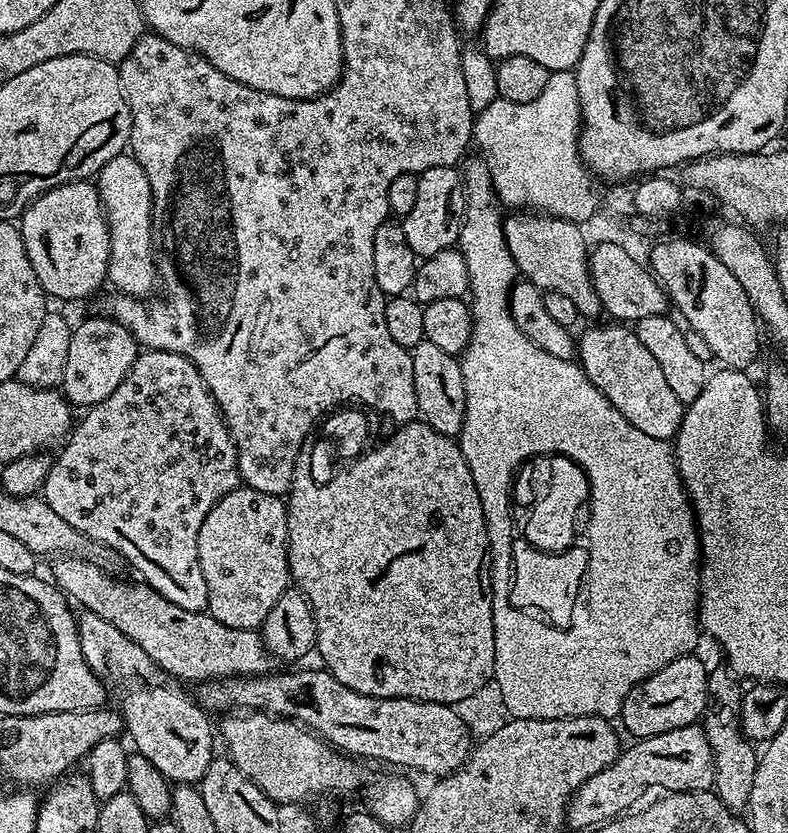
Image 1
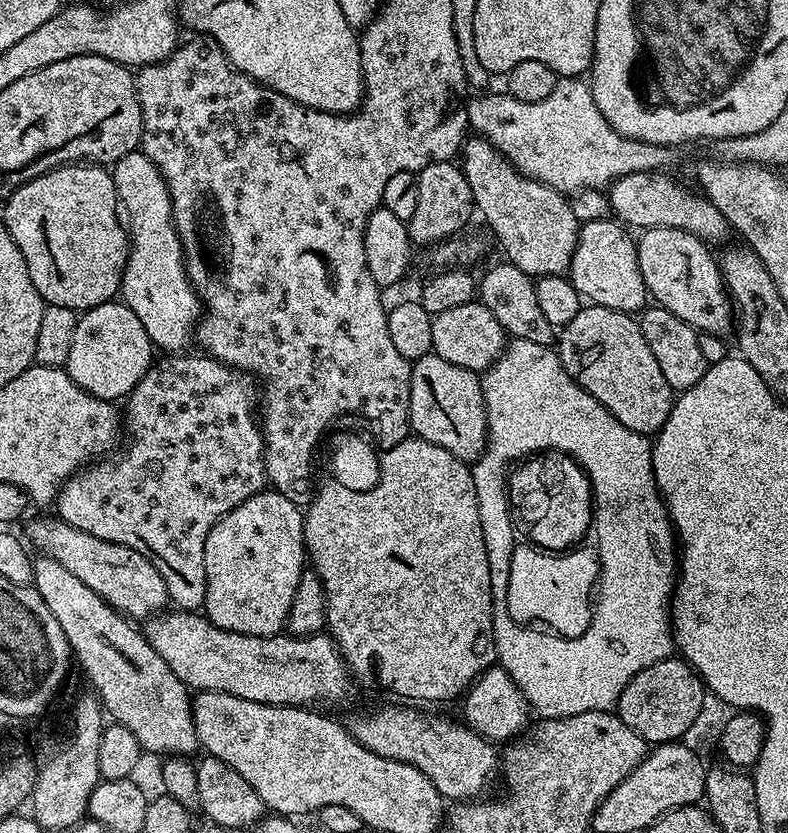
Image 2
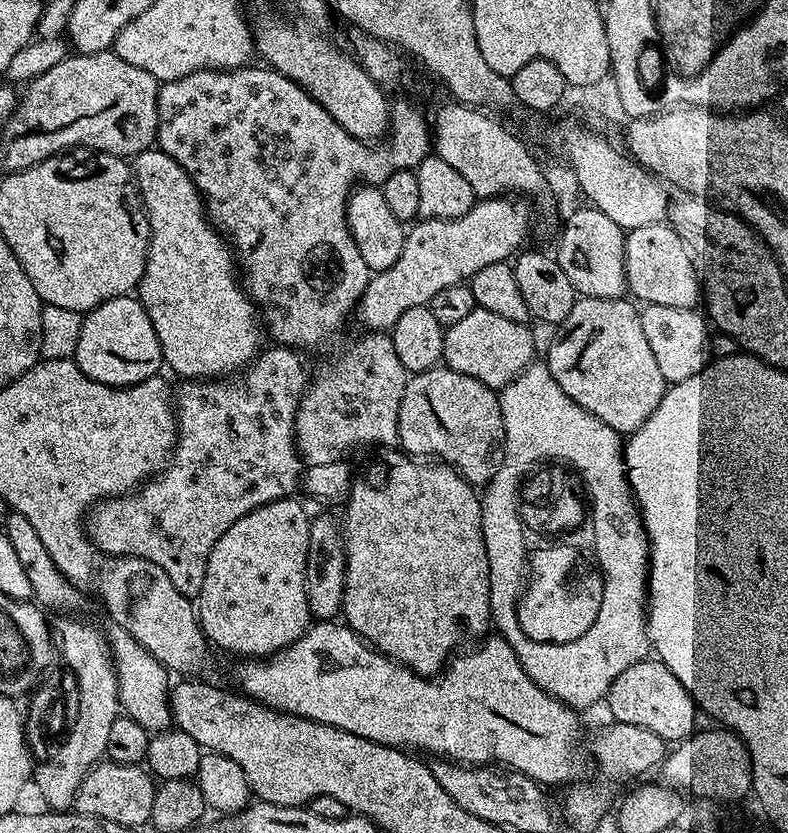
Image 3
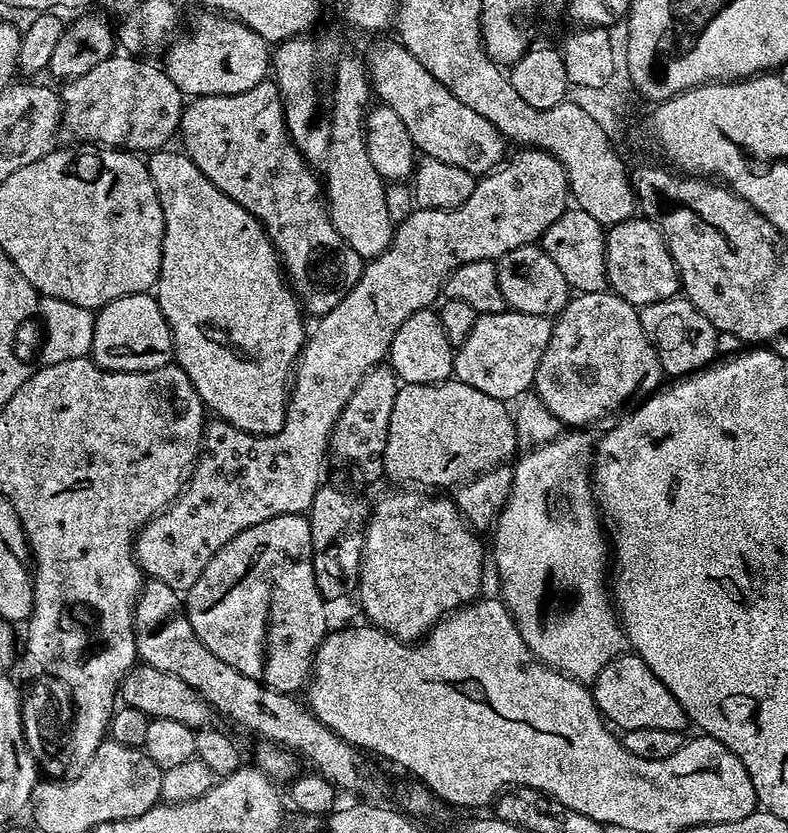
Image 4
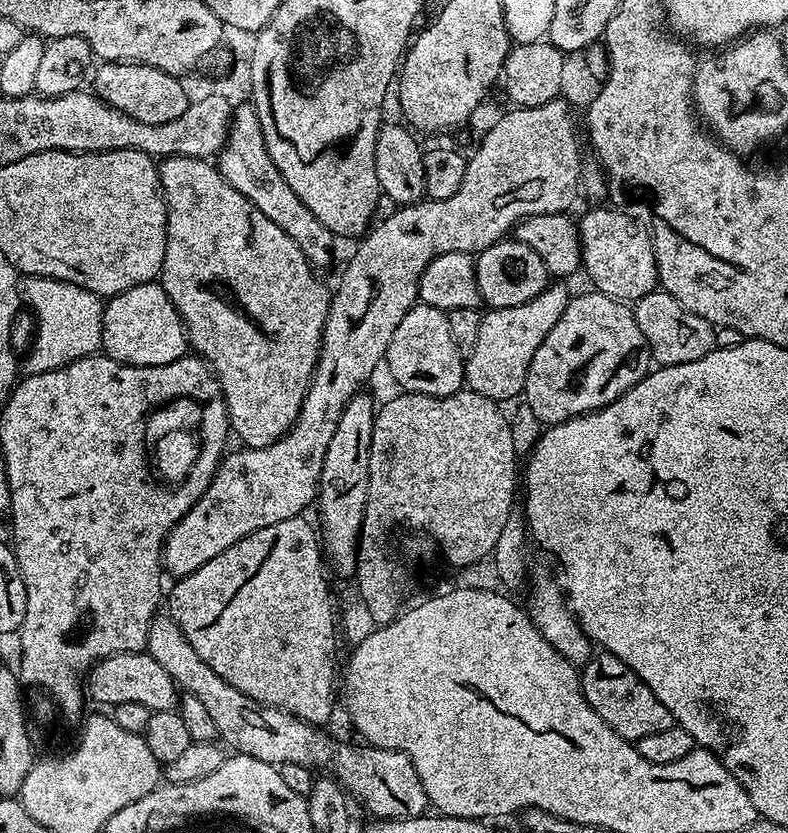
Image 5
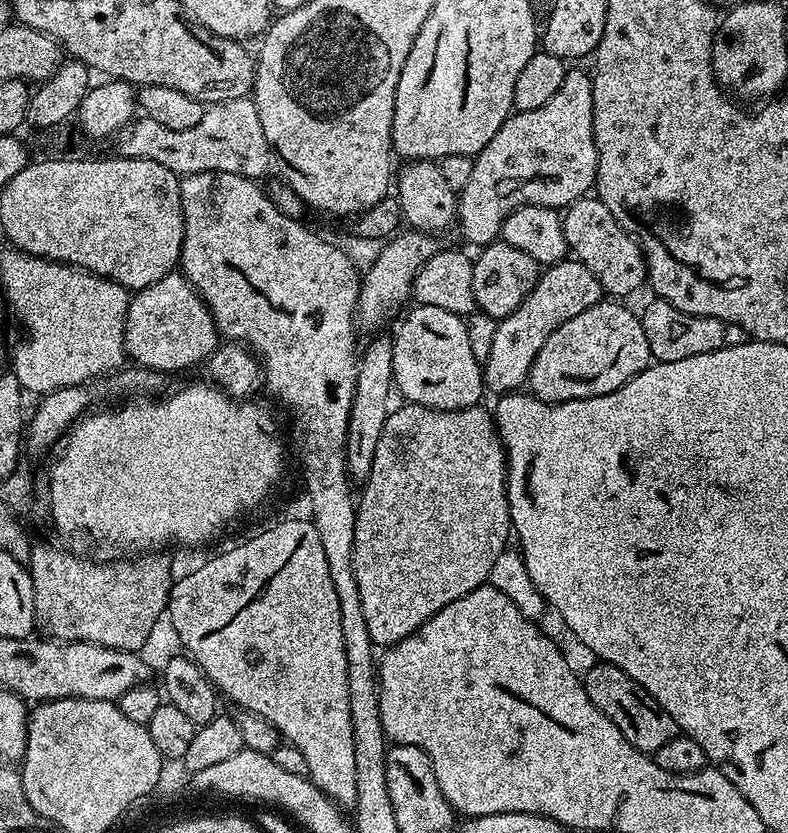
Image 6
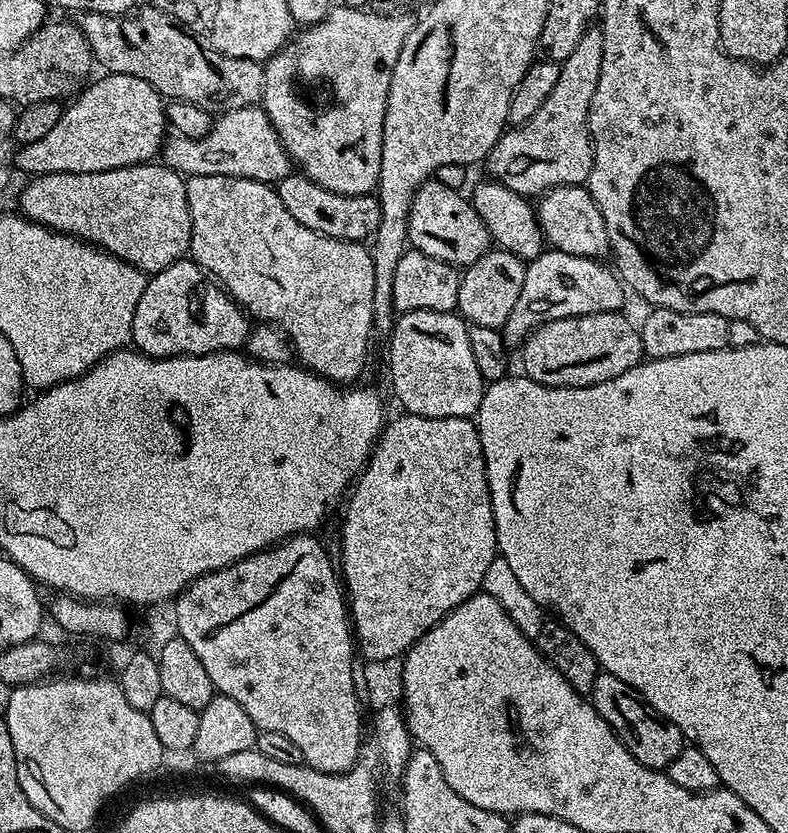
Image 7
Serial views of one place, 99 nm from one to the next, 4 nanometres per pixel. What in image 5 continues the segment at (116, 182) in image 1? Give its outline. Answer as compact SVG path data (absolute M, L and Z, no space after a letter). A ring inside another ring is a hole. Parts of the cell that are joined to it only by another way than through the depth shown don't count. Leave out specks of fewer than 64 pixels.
M165 156L159 161L160 189L164 191L164 201L168 207L168 241L166 242L166 258L158 277L158 283L164 287L170 302L183 317L184 325L188 329L188 342L191 351L195 355L207 360L209 368L216 374L220 382L220 391L224 397L224 403L228 405L228 423L231 431L240 439L241 445L249 448L265 448L267 444L273 444L295 424L300 407L302 406L308 388L312 385L312 376L316 372L316 363L320 358L320 344L324 341L324 327L328 321L328 309L330 307L330 288L323 284L316 275L317 269L302 254L298 242L286 234L254 202L247 200L226 178L220 173L219 167L208 160L199 160L189 156Z

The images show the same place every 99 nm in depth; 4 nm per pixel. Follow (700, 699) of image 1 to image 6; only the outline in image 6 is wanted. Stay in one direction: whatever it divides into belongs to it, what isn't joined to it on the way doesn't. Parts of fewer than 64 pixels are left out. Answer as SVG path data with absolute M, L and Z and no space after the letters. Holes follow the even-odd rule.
M596 662L588 673L583 673L582 679L590 702L594 702L594 706L598 706L598 710L602 710L602 714L606 714L606 718L610 718L610 722L614 722L614 726L618 726L618 730L622 730L625 738L640 752L655 754L660 746L666 746L670 738L677 736L674 718L670 718L654 697L618 666Z

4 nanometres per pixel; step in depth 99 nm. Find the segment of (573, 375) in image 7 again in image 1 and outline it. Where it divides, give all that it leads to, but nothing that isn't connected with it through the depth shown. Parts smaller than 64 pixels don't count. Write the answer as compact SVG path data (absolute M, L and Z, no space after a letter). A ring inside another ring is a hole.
M620 322L607 323L588 328L578 336L580 367L630 426L638 426L650 438L671 441L680 428L686 405L670 391L657 360L638 342L635 331Z

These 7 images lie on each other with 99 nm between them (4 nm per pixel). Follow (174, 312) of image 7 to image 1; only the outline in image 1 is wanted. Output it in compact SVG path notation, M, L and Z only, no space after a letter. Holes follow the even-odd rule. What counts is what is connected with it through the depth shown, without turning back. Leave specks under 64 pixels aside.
M92 316L80 325L77 323L68 338L70 354L66 354L62 395L69 404L80 410L93 408L98 402L110 398L110 394L122 386L122 378L126 378L138 355L138 345L130 330L126 330L126 326L117 320L104 316Z

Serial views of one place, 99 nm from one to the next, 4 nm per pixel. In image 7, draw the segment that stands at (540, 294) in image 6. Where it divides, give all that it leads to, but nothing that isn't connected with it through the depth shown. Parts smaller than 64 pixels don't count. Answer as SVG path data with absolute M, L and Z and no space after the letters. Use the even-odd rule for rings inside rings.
M545 250L538 258L527 261L522 282L522 294L510 318L502 329L508 346L520 346L535 328L571 316L585 316L599 312L620 312L624 304L626 285L611 267L591 256L575 256L559 250Z

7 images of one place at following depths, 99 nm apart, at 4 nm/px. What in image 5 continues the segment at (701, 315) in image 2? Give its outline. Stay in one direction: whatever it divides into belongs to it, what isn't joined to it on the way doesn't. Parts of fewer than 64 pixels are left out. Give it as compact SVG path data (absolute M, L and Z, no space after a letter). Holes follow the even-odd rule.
M592 206L592 209L589 210L588 213L585 214L584 217L579 217L578 223L580 225L580 234L582 237L582 268L586 273L588 271L588 276L592 279L591 287L595 289L597 292L601 292L602 294L606 294L610 298L614 298L615 300L622 300L625 302L635 302L641 300L643 296L646 294L650 294L651 292L657 291L658 285L660 283L660 274L658 272L658 266L656 265L656 251L654 250L654 246L652 245L652 234L651 231L647 227L644 228L639 224L638 221L635 220L632 216L627 216L624 212L619 212L616 208L600 208L604 206Z

